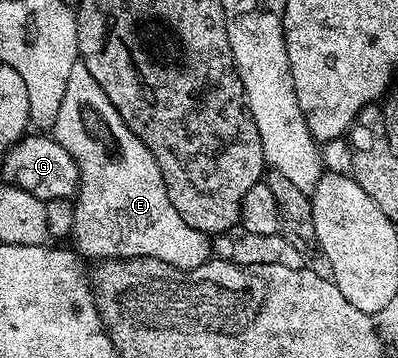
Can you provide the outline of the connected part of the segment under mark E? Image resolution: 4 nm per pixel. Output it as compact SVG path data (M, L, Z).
M78 61L70 69L66 97L50 134L74 157L80 170L70 243L81 256L90 255L94 261L154 257L183 271L198 269L213 258L211 238L178 217L154 153L128 128L84 63Z

